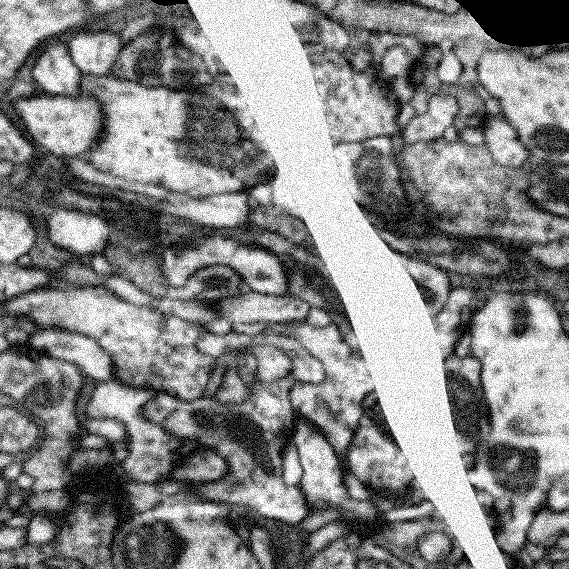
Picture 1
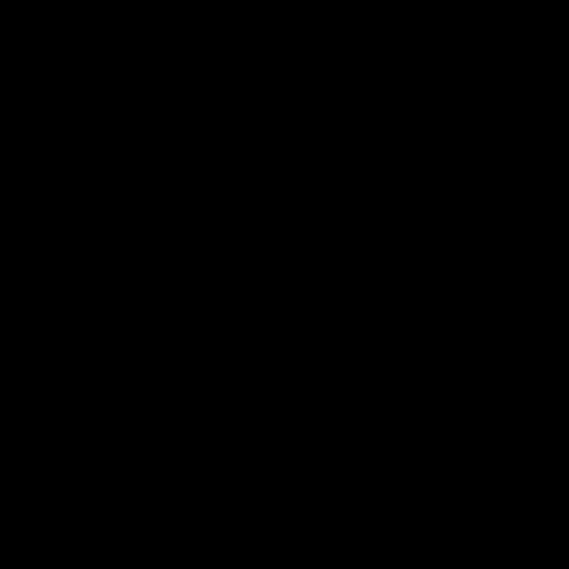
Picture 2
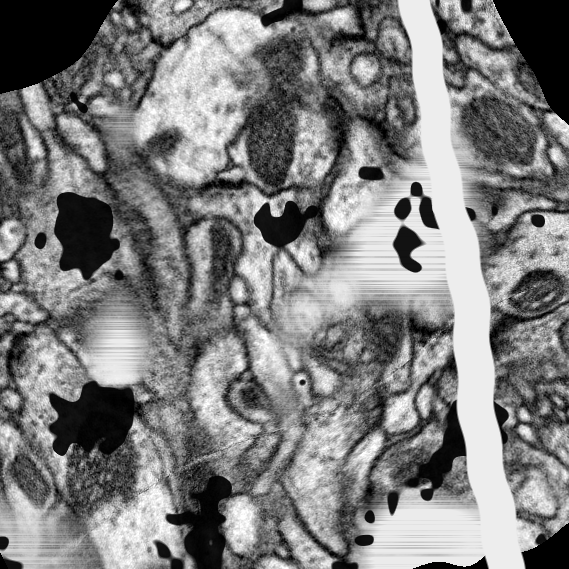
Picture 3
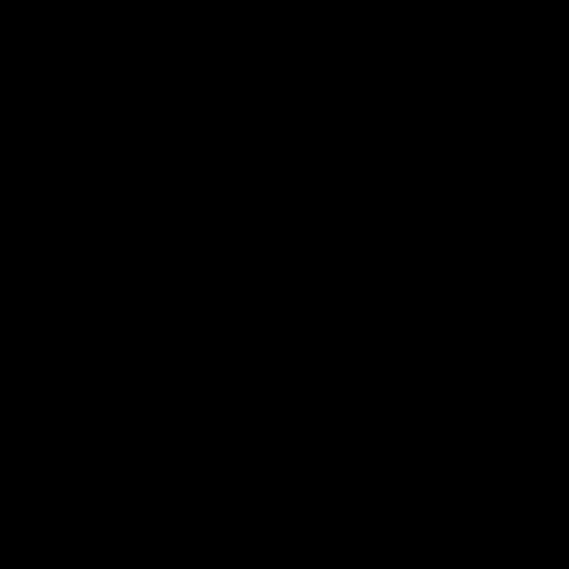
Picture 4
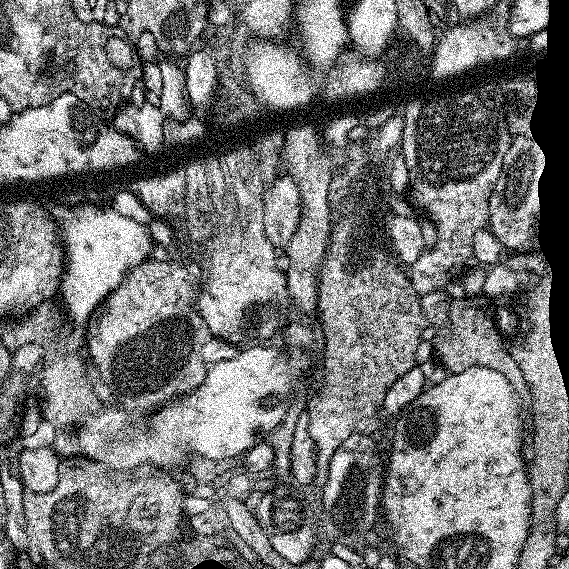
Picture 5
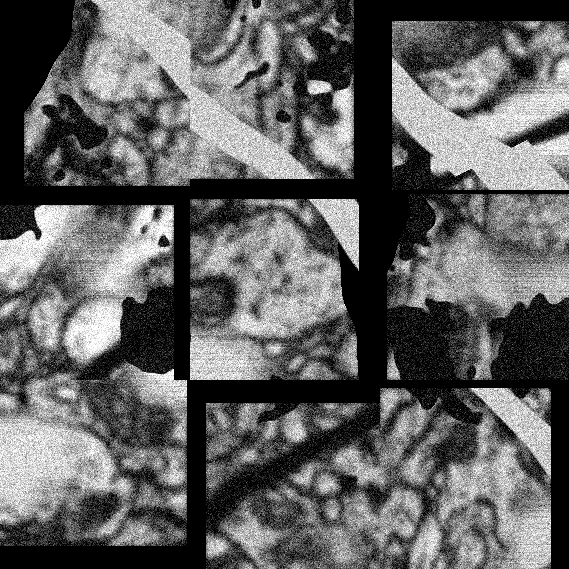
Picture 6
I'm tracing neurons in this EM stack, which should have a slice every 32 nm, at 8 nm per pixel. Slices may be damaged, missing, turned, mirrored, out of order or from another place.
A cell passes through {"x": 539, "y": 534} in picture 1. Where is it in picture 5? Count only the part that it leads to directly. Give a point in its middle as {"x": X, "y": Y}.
{"x": 38, "y": 472}

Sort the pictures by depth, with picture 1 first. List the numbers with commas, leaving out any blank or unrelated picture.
1, 3, 6, 5

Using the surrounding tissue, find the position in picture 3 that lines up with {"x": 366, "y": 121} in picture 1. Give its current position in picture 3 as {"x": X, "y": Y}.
{"x": 52, "y": 359}

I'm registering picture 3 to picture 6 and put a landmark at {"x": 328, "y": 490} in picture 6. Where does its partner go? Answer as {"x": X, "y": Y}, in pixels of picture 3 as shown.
{"x": 430, "y": 404}

